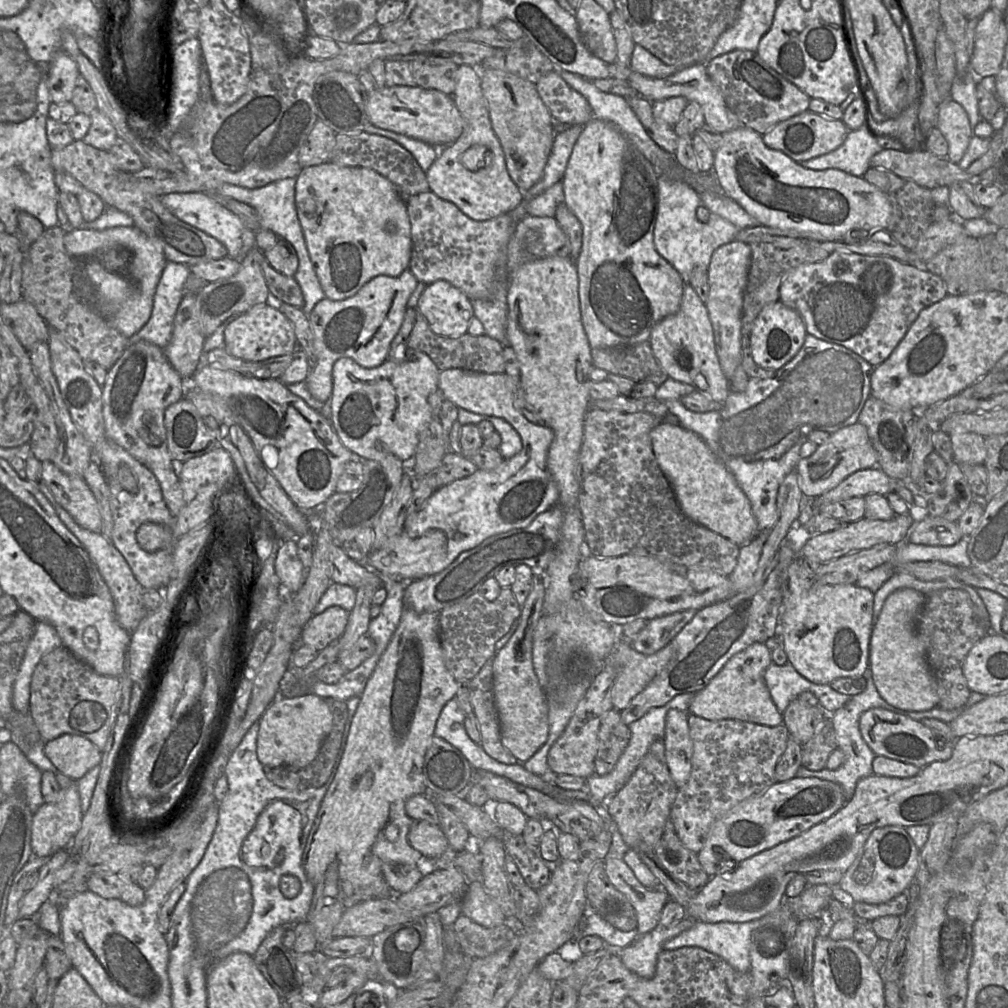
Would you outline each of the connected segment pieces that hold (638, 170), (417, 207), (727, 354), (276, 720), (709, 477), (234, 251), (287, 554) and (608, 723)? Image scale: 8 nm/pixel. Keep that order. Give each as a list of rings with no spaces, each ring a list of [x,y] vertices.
[[[597,118],[582,126],[581,133],[571,150],[561,182],[564,191],[563,202],[578,218],[583,231],[582,245],[575,264],[579,279],[581,320],[592,350],[632,346],[647,341],[656,324],[665,317],[675,314],[680,307],[685,283],[679,272],[657,252],[654,246],[654,227],[659,207],[658,175],[656,168],[616,126]]]
[[[432,192],[406,200],[411,225],[412,253],[408,270],[419,282],[429,285],[444,280],[462,291],[470,300],[505,301],[510,283],[507,247],[518,221],[502,215],[487,221],[466,216],[453,203]]]
[[[732,241],[717,248],[707,267],[709,295],[705,302],[712,324],[716,352],[728,379],[742,363],[742,306],[751,261],[750,244]]]
[[[307,692],[295,697],[278,697],[258,720],[256,754],[264,768],[310,764],[333,727],[333,715],[325,699]]]
[[[662,422],[652,429],[650,439],[657,463],[687,518],[739,546],[759,534],[751,504],[734,475],[697,434],[679,423]]]
[[[205,192],[171,193],[160,197],[162,205],[181,221],[205,232],[221,242],[228,256],[236,258],[242,247],[242,233],[246,229],[241,219],[217,203]]]
[[[296,539],[285,541],[277,552],[275,572],[284,597],[296,592],[305,580],[305,568],[297,555]]]
[[[611,708],[603,716],[598,738],[594,773],[602,776],[612,771],[629,742],[630,729],[622,722],[620,711]]]

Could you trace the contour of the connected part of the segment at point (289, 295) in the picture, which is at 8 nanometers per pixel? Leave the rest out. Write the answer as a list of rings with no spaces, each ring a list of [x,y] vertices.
[[[265,257],[261,269],[272,297],[282,303],[302,308],[304,298],[301,288],[294,276],[286,276],[276,271],[265,260]]]

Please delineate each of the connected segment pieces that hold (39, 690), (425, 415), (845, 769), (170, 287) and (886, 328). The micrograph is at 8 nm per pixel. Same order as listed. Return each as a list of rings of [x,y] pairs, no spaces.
[[[61,645],[44,655],[33,672],[28,713],[39,730],[42,742],[64,734],[77,735],[90,740],[103,751],[116,721],[119,700],[120,677],[98,674]]]
[[[408,349],[406,359],[387,359],[374,368],[364,368],[350,358],[340,358],[333,366],[333,391],[329,400],[330,421],[342,444],[353,454],[371,460],[380,460],[388,452],[403,463],[410,463],[417,445],[426,433],[432,418],[432,396],[438,390],[439,369],[425,353]]]
[[[867,669],[867,671],[864,673],[863,677],[866,680],[866,687],[864,691],[860,694],[852,696],[843,707],[839,708],[833,714],[830,715],[830,720],[835,731],[837,748],[840,749],[844,754],[843,764],[835,770],[829,770],[824,768],[819,771],[811,771],[803,766],[800,766],[796,772],[796,777],[799,778],[815,777],[838,784],[843,790],[843,793],[846,797],[846,802],[853,796],[858,781],[873,774],[872,762],[876,755],[872,752],[872,750],[863,740],[861,733],[859,731],[859,718],[862,713],[872,708],[883,708],[917,721],[922,721],[924,719],[936,719],[949,724],[959,715],[961,715],[961,713],[965,709],[982,701],[986,697],[983,694],[970,692],[970,696],[967,702],[961,708],[953,710],[942,710],[939,707],[935,707],[933,709],[923,712],[905,711],[891,706],[881,698],[881,696],[875,688],[869,669]]]
[[[167,263],[156,288],[151,317],[137,334],[129,338],[129,344],[148,342],[162,350],[166,348],[184,296],[184,284],[191,274],[185,264]]]
[[[840,251],[830,253],[829,256],[821,262],[801,264],[789,270],[785,274],[779,288],[779,301],[785,306],[795,310],[801,316],[808,335],[812,335],[829,343],[841,345],[855,352],[874,367],[883,363],[891,355],[923,309],[939,302],[946,296],[947,290],[945,281],[939,276],[929,272],[921,265],[903,263],[886,255],[862,255]]]

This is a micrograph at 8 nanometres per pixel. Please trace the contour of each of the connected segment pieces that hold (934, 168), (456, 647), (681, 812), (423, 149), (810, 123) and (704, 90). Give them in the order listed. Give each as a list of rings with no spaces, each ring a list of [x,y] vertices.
[[[924,147],[915,150],[883,149],[870,159],[870,167],[889,170],[930,190],[971,181],[971,176],[958,163],[938,158]]]
[[[502,587],[499,596],[492,601],[476,592],[438,613],[439,638],[445,666],[460,684],[454,698],[466,715],[471,713],[472,706],[465,683],[475,677],[485,663],[493,658],[496,653],[496,642],[509,631],[514,621],[520,618],[521,607],[511,588]]]
[[[691,713],[688,725],[694,747],[691,772],[678,790],[670,819],[681,843],[697,853],[715,821],[742,800],[776,783],[775,767],[790,736],[783,724],[766,726],[737,719],[707,720]]]
[[[372,124],[366,128],[366,132],[372,135],[379,135],[391,139],[403,146],[413,155],[424,172],[428,171],[439,154],[439,147],[434,147],[423,141],[403,134],[378,128]]]
[[[807,110],[779,122],[763,134],[762,138],[764,144],[770,149],[781,151],[792,160],[801,163],[835,150],[844,142],[848,132],[849,129],[842,120],[829,119]]]
[[[618,61],[609,63],[608,70],[610,78],[626,81],[636,89],[638,95],[651,102],[675,96],[683,96],[690,102],[697,102],[703,110],[705,123],[721,134],[734,130],[741,125],[736,115],[727,106],[721,91],[711,80],[704,64],[685,66],[665,78],[652,78],[642,75],[629,66],[621,65]]]

